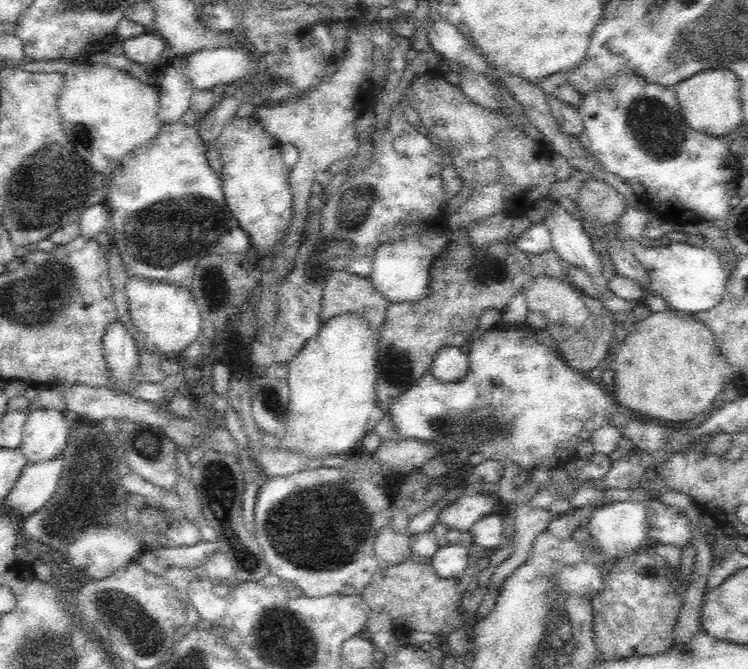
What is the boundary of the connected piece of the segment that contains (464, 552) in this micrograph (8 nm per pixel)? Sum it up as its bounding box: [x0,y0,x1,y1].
[431,544,468,579]

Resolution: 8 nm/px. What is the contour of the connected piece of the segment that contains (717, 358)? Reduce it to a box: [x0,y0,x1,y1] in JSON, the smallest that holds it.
[610,310,732,422]

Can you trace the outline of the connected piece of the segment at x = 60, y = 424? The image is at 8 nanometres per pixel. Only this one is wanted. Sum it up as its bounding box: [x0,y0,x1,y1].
[19,409,70,464]

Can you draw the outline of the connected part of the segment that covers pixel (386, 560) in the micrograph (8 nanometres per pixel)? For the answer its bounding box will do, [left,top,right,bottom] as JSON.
[373,524,411,569]

